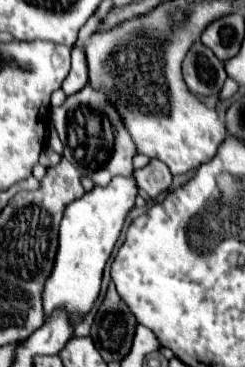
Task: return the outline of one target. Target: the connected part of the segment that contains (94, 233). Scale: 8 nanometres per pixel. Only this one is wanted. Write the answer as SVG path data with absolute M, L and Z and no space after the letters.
M115 177L107 187L93 187L77 201L65 207L59 227L59 247L55 265L43 287L43 311L49 317L57 309L65 309L71 325L77 325L95 305L101 287L101 275L111 251L119 239L123 221L135 205L137 183L133 177Z

